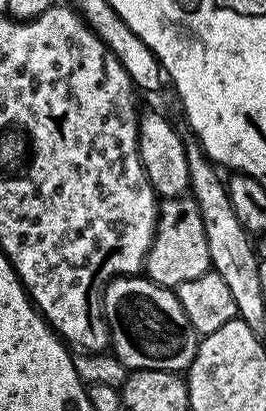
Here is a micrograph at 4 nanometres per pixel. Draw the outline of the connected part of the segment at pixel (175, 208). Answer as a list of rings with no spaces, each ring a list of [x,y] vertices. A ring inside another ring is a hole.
[[[192,196],[166,198],[157,211],[157,230],[145,257],[144,277],[155,284],[176,288],[195,276],[210,273],[207,252],[207,232],[203,232],[203,216],[199,216],[197,202]]]

